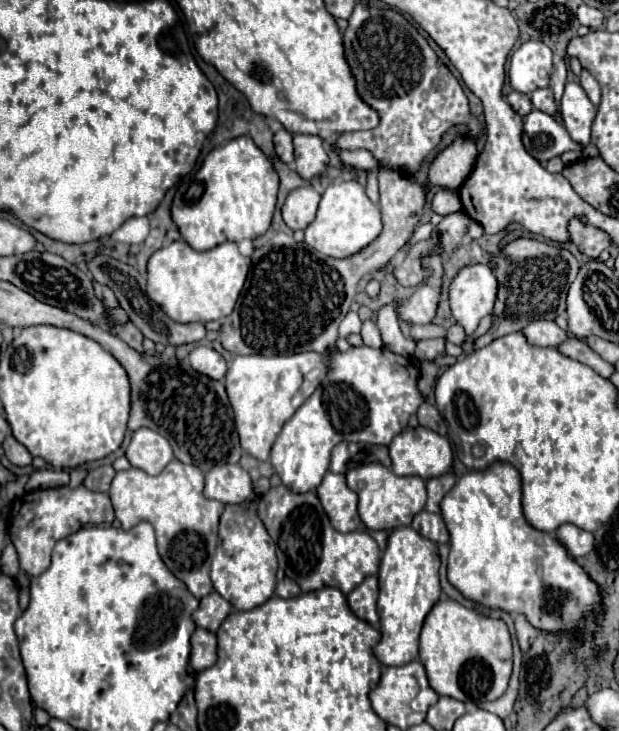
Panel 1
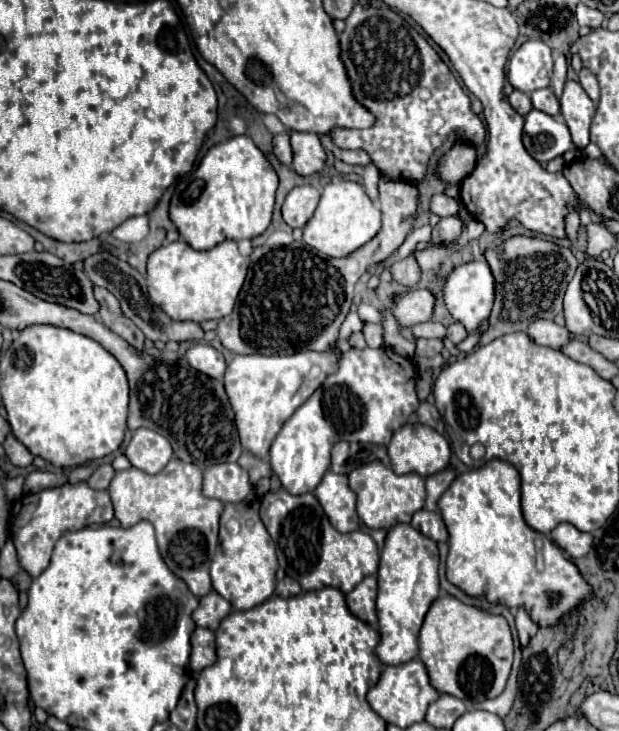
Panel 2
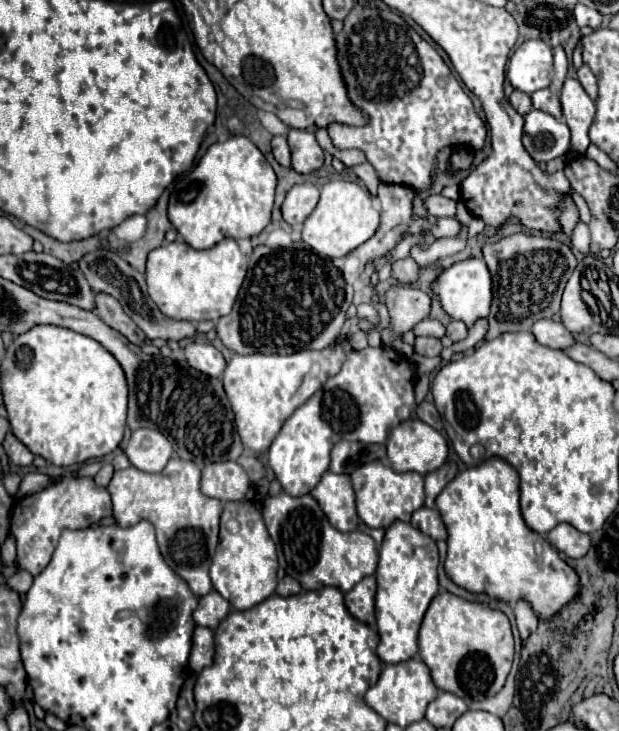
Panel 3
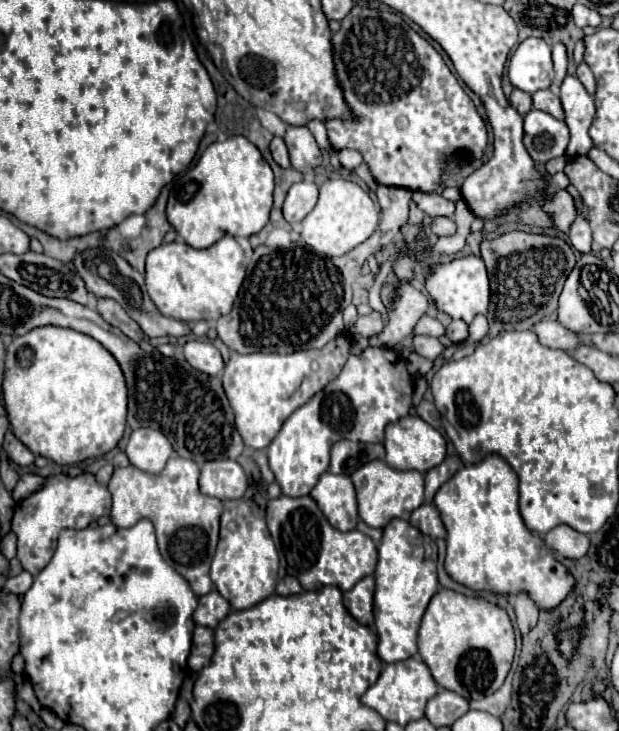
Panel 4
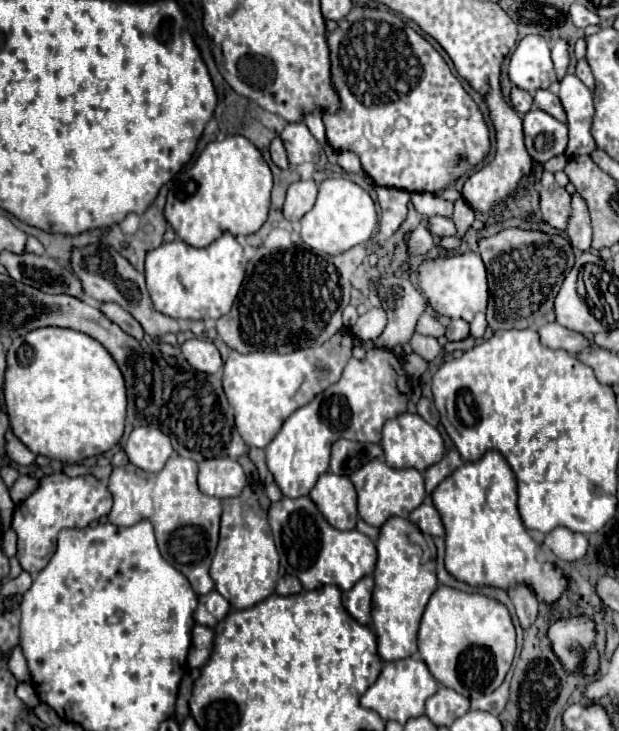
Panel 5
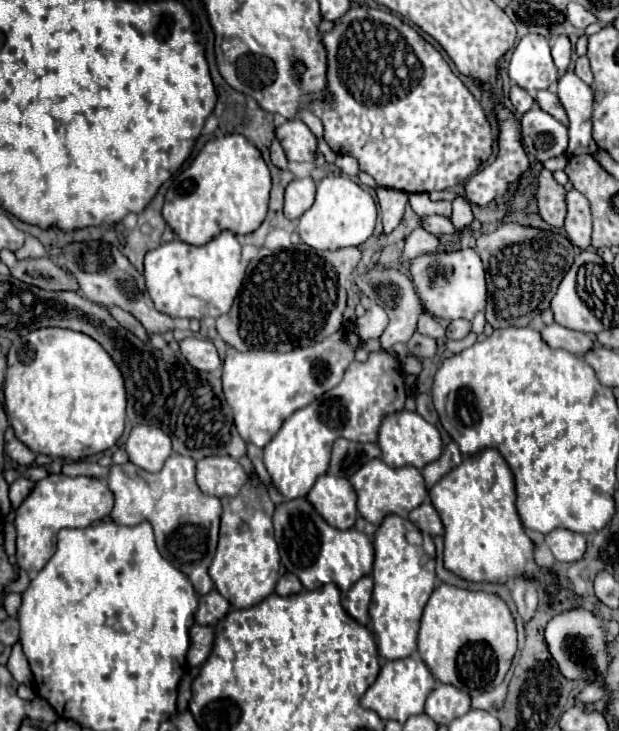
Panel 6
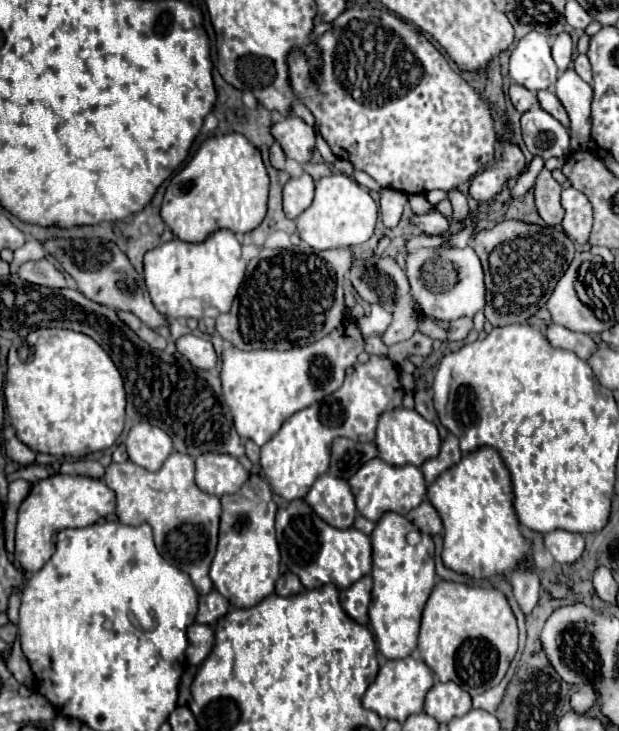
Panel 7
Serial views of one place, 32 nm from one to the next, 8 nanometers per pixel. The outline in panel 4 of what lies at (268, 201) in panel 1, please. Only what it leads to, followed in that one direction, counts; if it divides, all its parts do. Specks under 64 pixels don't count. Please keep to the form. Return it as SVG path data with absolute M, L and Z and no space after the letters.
M232 136L224 142L210 144L194 168L176 176L166 214L168 214L168 222L174 226L174 230L186 244L190 244L192 248L210 248L226 234L234 238L240 236L250 238L258 234L270 220L272 194L274 194L274 172L270 164L262 158L260 150L248 138Z

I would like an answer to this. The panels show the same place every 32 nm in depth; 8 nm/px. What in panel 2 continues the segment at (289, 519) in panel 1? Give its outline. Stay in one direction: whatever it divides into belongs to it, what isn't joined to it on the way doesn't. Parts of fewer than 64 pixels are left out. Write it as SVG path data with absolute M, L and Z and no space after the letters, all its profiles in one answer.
M286 488L270 490L260 502L260 518L276 544L280 568L286 576L294 578L304 592L332 586L348 594L362 578L378 572L380 552L372 536L360 530L348 534L334 530L312 492L294 496Z

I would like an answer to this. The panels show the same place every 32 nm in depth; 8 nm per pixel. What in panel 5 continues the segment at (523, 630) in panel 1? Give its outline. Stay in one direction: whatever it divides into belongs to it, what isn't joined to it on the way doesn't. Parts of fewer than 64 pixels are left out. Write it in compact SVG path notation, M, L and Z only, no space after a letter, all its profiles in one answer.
M516 586L510 592L510 600L512 600L514 608L516 608L522 630L528 630L534 624L536 616L538 616L538 600L536 600L534 592L530 588L526 588L526 586Z

